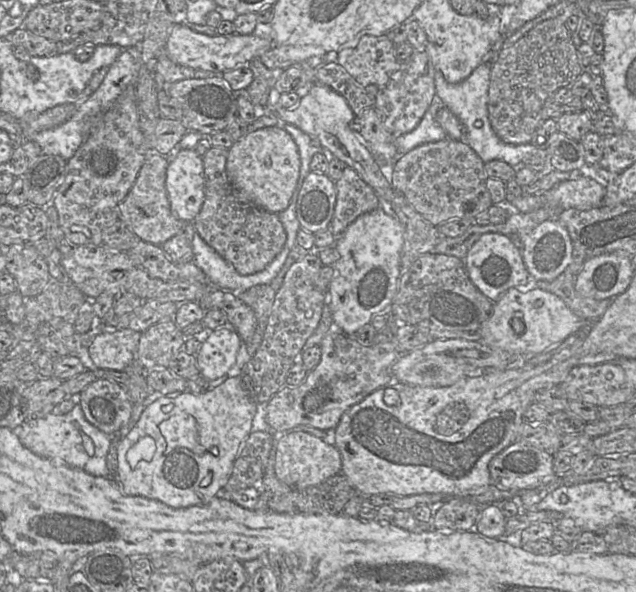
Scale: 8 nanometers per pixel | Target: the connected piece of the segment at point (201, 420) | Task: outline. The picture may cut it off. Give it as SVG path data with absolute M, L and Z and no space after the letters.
M228 375L218 386L210 388L201 394L193 394L190 391L186 391L176 396L155 395L143 404L145 408L138 422L131 428L126 429L123 436L117 442L116 480L120 484L123 493L129 496L143 496L149 499L159 500L172 508L207 504L215 496L221 494L227 479L232 473L234 461L250 434L252 421L257 409L257 404L248 397L242 386L241 376Z

